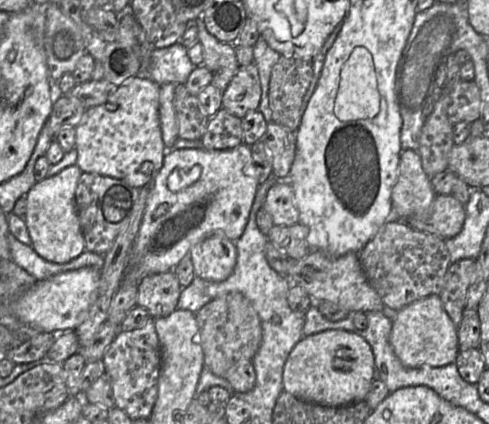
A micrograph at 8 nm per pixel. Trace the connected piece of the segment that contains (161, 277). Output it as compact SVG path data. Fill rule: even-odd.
M173 270L143 277L138 284L137 305L154 318L162 318L177 309L182 286Z

